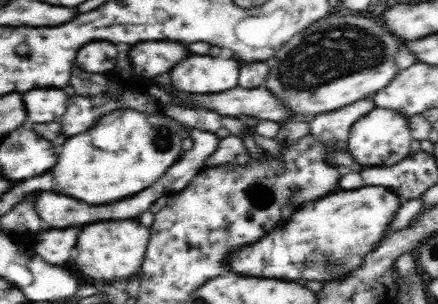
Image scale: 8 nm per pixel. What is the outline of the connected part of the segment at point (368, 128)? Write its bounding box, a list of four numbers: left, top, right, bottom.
[348,107,413,166]

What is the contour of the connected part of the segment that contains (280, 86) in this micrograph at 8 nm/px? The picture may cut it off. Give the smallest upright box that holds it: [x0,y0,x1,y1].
[264,13,404,117]

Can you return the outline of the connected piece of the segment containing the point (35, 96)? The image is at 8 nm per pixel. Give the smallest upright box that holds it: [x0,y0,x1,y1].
[22,88,69,123]

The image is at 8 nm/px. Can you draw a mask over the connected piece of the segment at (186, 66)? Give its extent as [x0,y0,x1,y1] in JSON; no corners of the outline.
[170,56,241,94]

